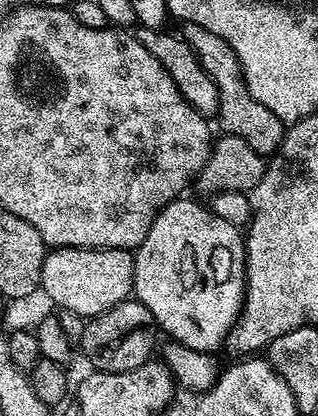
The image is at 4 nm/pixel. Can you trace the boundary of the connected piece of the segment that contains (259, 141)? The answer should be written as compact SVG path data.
M185 24L183 39L188 44L190 50L197 55L197 61L211 74L211 82L219 90L219 114L216 119L221 123L222 133L243 138L243 142L248 142L254 147L260 156L272 157L277 149L281 147L281 142L285 138L287 126L263 102L255 102L251 98L251 90L247 90L247 82L243 78L243 70L239 66L239 58L235 58L235 50L219 38L219 34L211 34L211 30L203 30L203 26Z

